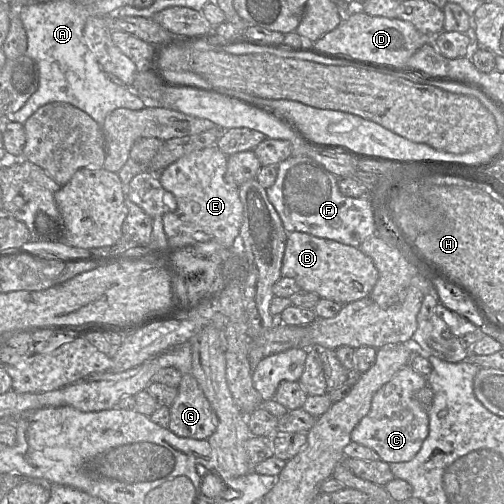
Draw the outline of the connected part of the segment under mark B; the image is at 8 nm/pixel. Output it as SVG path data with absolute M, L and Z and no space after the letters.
M290 232L282 261L281 276L293 278L302 290L314 292L340 304L369 297L378 280L372 259L359 248L305 232Z

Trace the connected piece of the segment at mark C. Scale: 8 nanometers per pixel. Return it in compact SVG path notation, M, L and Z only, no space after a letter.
M410 364L401 368L372 399L369 413L358 423L351 433L351 441L373 449L381 460L390 464L408 462L420 450L429 433L428 410L424 409L417 400L416 393L428 385L427 377L415 371Z

